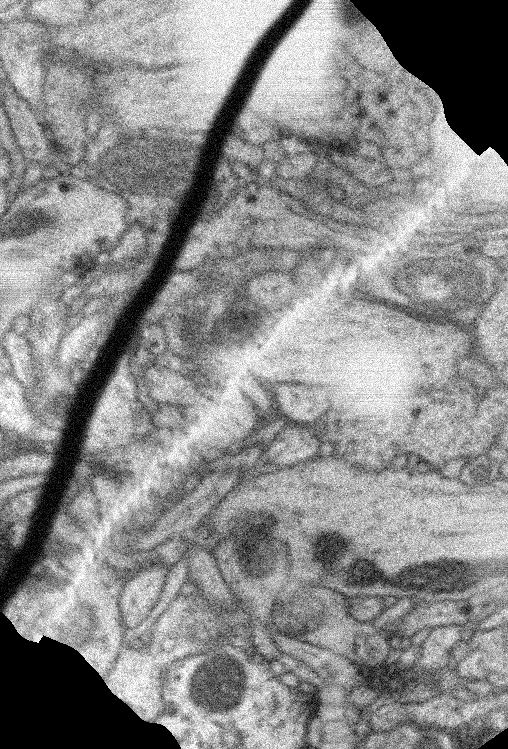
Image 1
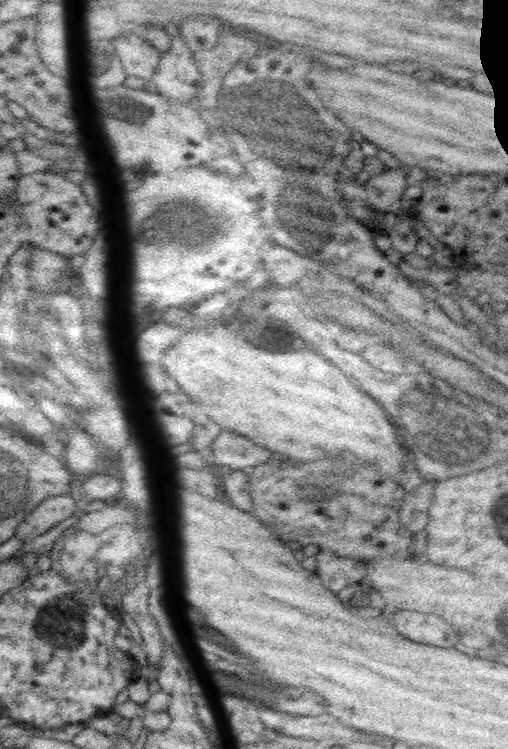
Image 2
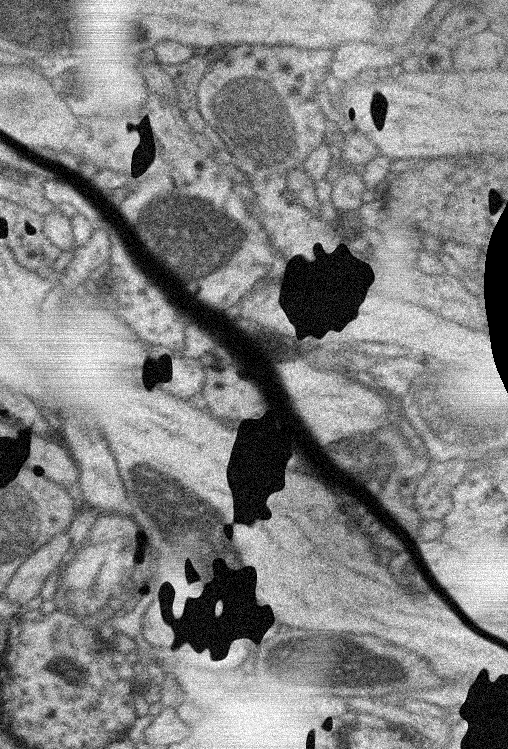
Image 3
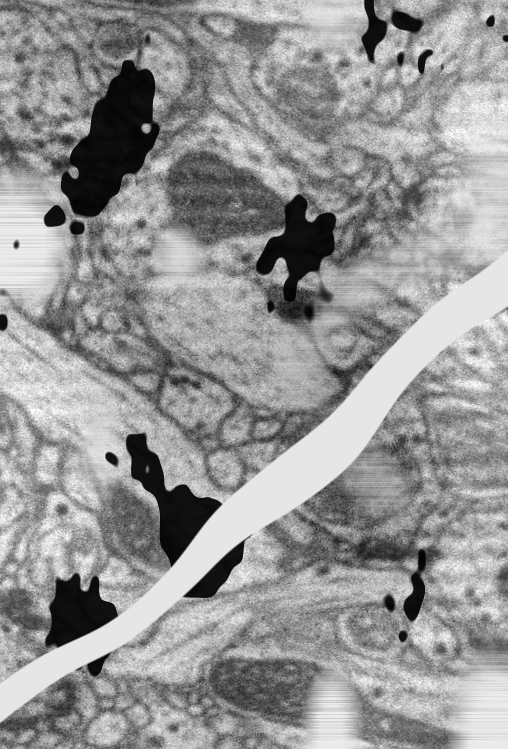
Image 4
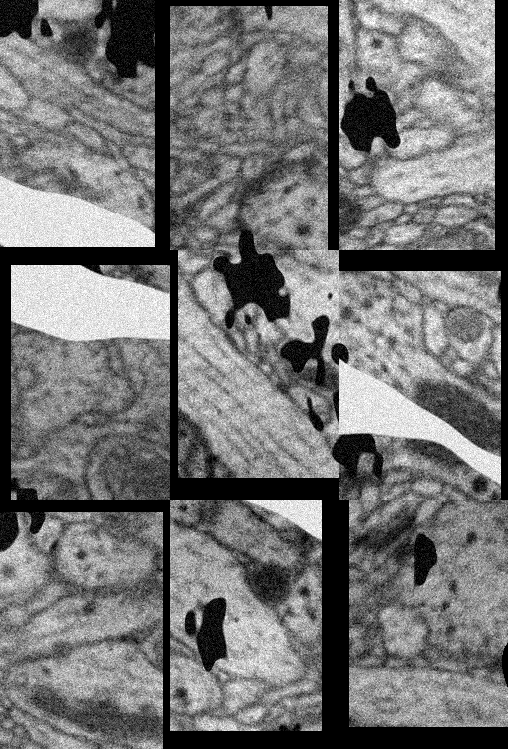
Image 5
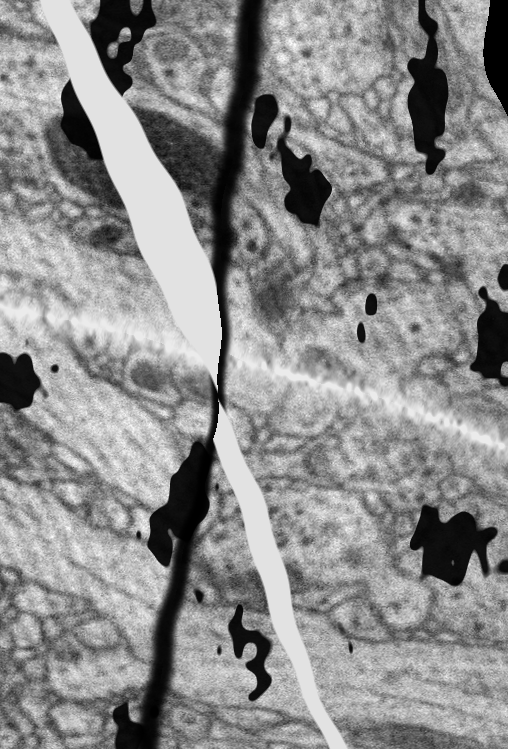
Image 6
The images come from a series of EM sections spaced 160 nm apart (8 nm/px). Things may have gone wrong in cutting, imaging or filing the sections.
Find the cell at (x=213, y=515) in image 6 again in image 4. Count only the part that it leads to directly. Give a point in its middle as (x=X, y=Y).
(x=225, y=466)

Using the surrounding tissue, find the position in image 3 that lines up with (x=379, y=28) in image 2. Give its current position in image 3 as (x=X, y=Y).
(x=327, y=21)

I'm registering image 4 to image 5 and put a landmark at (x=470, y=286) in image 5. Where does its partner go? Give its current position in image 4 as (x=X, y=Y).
(x=123, y=2)

